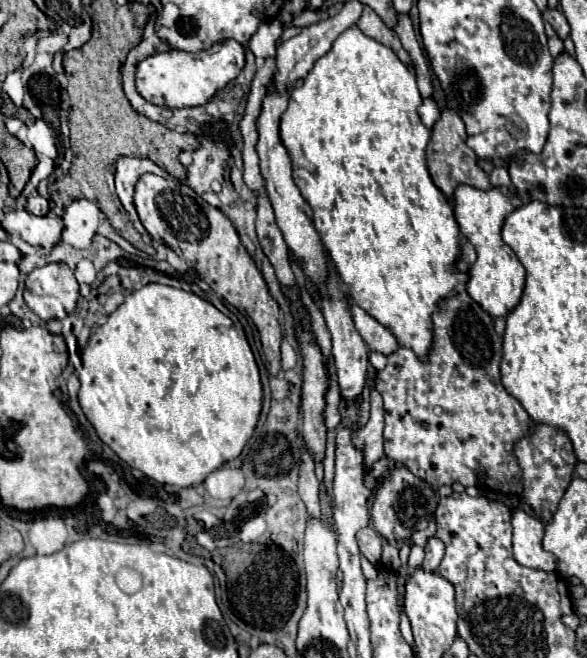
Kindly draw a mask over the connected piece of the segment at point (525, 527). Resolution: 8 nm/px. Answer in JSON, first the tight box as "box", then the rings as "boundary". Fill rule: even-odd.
{"box":[512,510,556,572],"boundary":[[[520,510],[512,514],[514,558],[518,564],[534,570],[556,572],[556,556],[542,548],[544,524]]]}

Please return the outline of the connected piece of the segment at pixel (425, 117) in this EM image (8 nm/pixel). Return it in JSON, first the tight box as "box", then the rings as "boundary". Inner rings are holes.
{"box":[418,98,440,128],"boundary":[[[424,98],[422,104],[420,104],[420,110],[418,110],[422,122],[432,128],[432,124],[440,118],[440,110],[438,110],[438,104],[434,102],[434,98]]]}

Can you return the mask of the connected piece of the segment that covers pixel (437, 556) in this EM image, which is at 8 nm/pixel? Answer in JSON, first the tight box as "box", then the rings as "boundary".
{"box":[422,536,444,570],"boundary":[[[430,536],[426,540],[424,550],[426,550],[426,558],[424,558],[422,566],[426,570],[438,570],[438,564],[440,564],[440,560],[444,556],[444,542],[440,542],[440,538],[436,538],[436,536]]]}

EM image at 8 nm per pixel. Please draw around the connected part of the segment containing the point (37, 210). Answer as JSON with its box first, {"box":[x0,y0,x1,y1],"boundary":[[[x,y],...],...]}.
{"box":[26,194,50,216],"boundary":[[[32,194],[32,196],[28,196],[26,210],[32,212],[32,214],[36,214],[36,216],[44,216],[50,210],[49,201],[40,194]]]}

